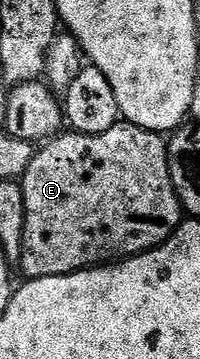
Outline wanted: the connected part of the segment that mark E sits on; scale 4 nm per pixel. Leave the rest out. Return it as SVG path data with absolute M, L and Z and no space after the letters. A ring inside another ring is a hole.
M118 123L111 127L111 131L103 131L99 135L87 135L76 131L65 131L60 135L44 142L34 152L27 171L19 178L23 191L23 207L25 208L25 226L23 227L23 247L19 268L26 274L26 278L34 277L62 277L68 273L78 273L81 269L92 269L98 265L112 263L118 259L136 257L145 253L156 245L161 245L173 232L180 227L183 220L183 210L176 189L172 185L171 171L168 167L168 144L160 133L152 133L140 129L137 125Z

